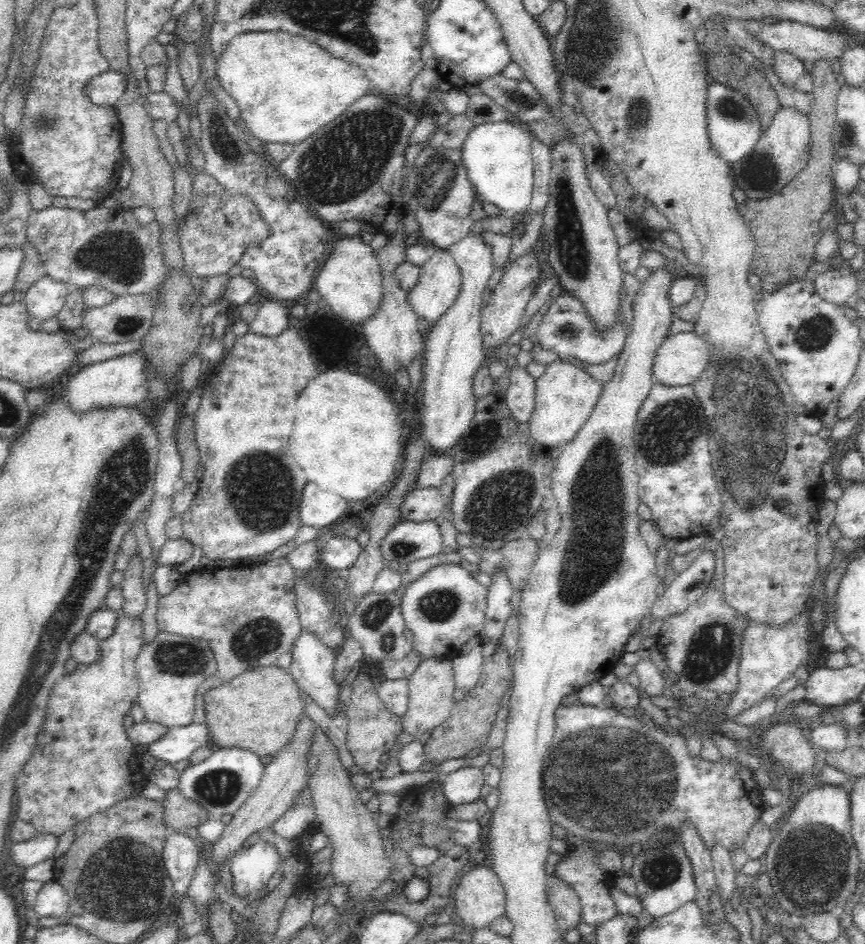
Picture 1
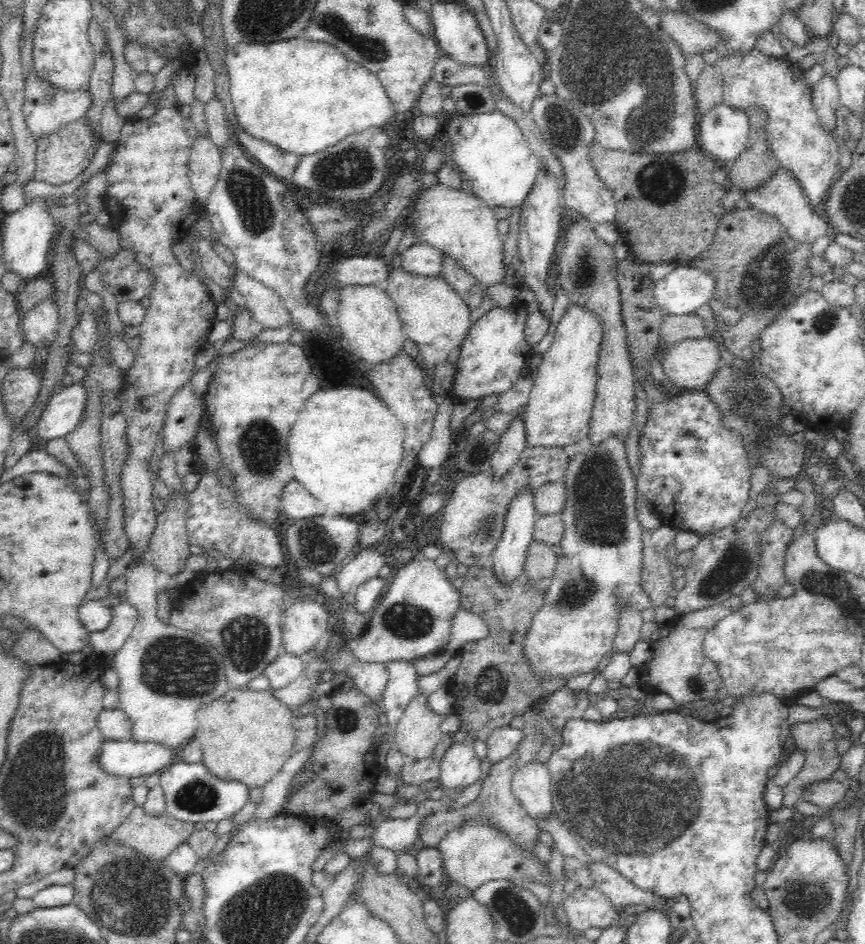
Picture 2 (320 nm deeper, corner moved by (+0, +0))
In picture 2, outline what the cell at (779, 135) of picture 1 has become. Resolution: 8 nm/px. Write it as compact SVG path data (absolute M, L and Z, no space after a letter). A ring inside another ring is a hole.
M779 168L778 172L770 180L766 181L761 187L742 194L741 198L746 198L751 206L758 209L758 211L776 218L776 221L784 227L784 231L792 239L800 243L808 243L810 245L827 234L827 219L824 218L824 215L819 210L814 210L810 207L808 197L804 195L804 191L798 185L798 181L792 178L791 173L784 168Z

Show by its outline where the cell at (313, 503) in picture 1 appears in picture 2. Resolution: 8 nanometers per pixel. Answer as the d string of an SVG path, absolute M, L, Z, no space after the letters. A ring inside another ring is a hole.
M297 480L286 482L280 492L282 511L288 519L300 519L326 514L326 506L312 496Z

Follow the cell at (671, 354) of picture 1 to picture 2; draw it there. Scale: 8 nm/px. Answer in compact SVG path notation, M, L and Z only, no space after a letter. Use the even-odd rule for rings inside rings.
M711 338L686 339L663 348L660 364L676 389L705 389L720 368L721 352Z

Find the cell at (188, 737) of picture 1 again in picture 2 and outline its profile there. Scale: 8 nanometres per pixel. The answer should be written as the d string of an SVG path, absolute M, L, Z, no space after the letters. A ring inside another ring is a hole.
M130 738L105 739L96 754L102 771L126 779L160 773L178 759L180 747L168 749L154 742L137 743Z

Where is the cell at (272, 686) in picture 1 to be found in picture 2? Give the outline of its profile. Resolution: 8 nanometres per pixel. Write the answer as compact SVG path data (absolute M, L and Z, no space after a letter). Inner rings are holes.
M231 688L220 698L197 710L198 728L193 739L200 743L201 762L204 763L210 775L218 779L226 779L226 781L240 781L248 787L248 790L263 788L293 754L294 727L292 727L292 722L293 715L290 709L272 695L272 689L254 691Z

